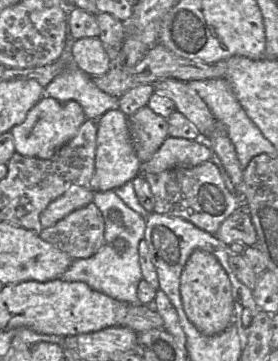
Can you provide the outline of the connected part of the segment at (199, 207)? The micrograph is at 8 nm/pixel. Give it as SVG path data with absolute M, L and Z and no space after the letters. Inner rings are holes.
M210 160L191 168L178 167L160 173L140 174L150 184L155 212L183 218L211 234L215 234L221 223L242 206L242 198L229 192L218 167Z

